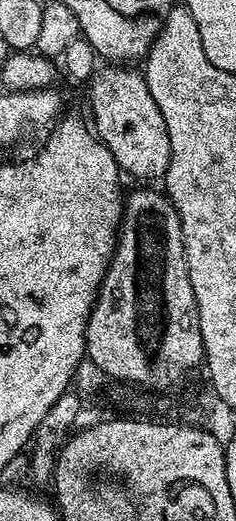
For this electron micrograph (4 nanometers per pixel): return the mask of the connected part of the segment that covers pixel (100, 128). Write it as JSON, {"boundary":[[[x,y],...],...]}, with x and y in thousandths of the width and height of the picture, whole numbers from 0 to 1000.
{"boundary":[[[576,132],[576,163],[508,163],[508,182],[373,182],[373,202],[381,202],[386,217],[398,219],[394,250],[458,286],[504,330],[534,334],[538,328],[568,344],[682,345],[699,338],[720,307],[712,248],[695,240],[695,225],[661,194],[644,194],[644,179],[619,161],[619,146],[597,134]]]}

